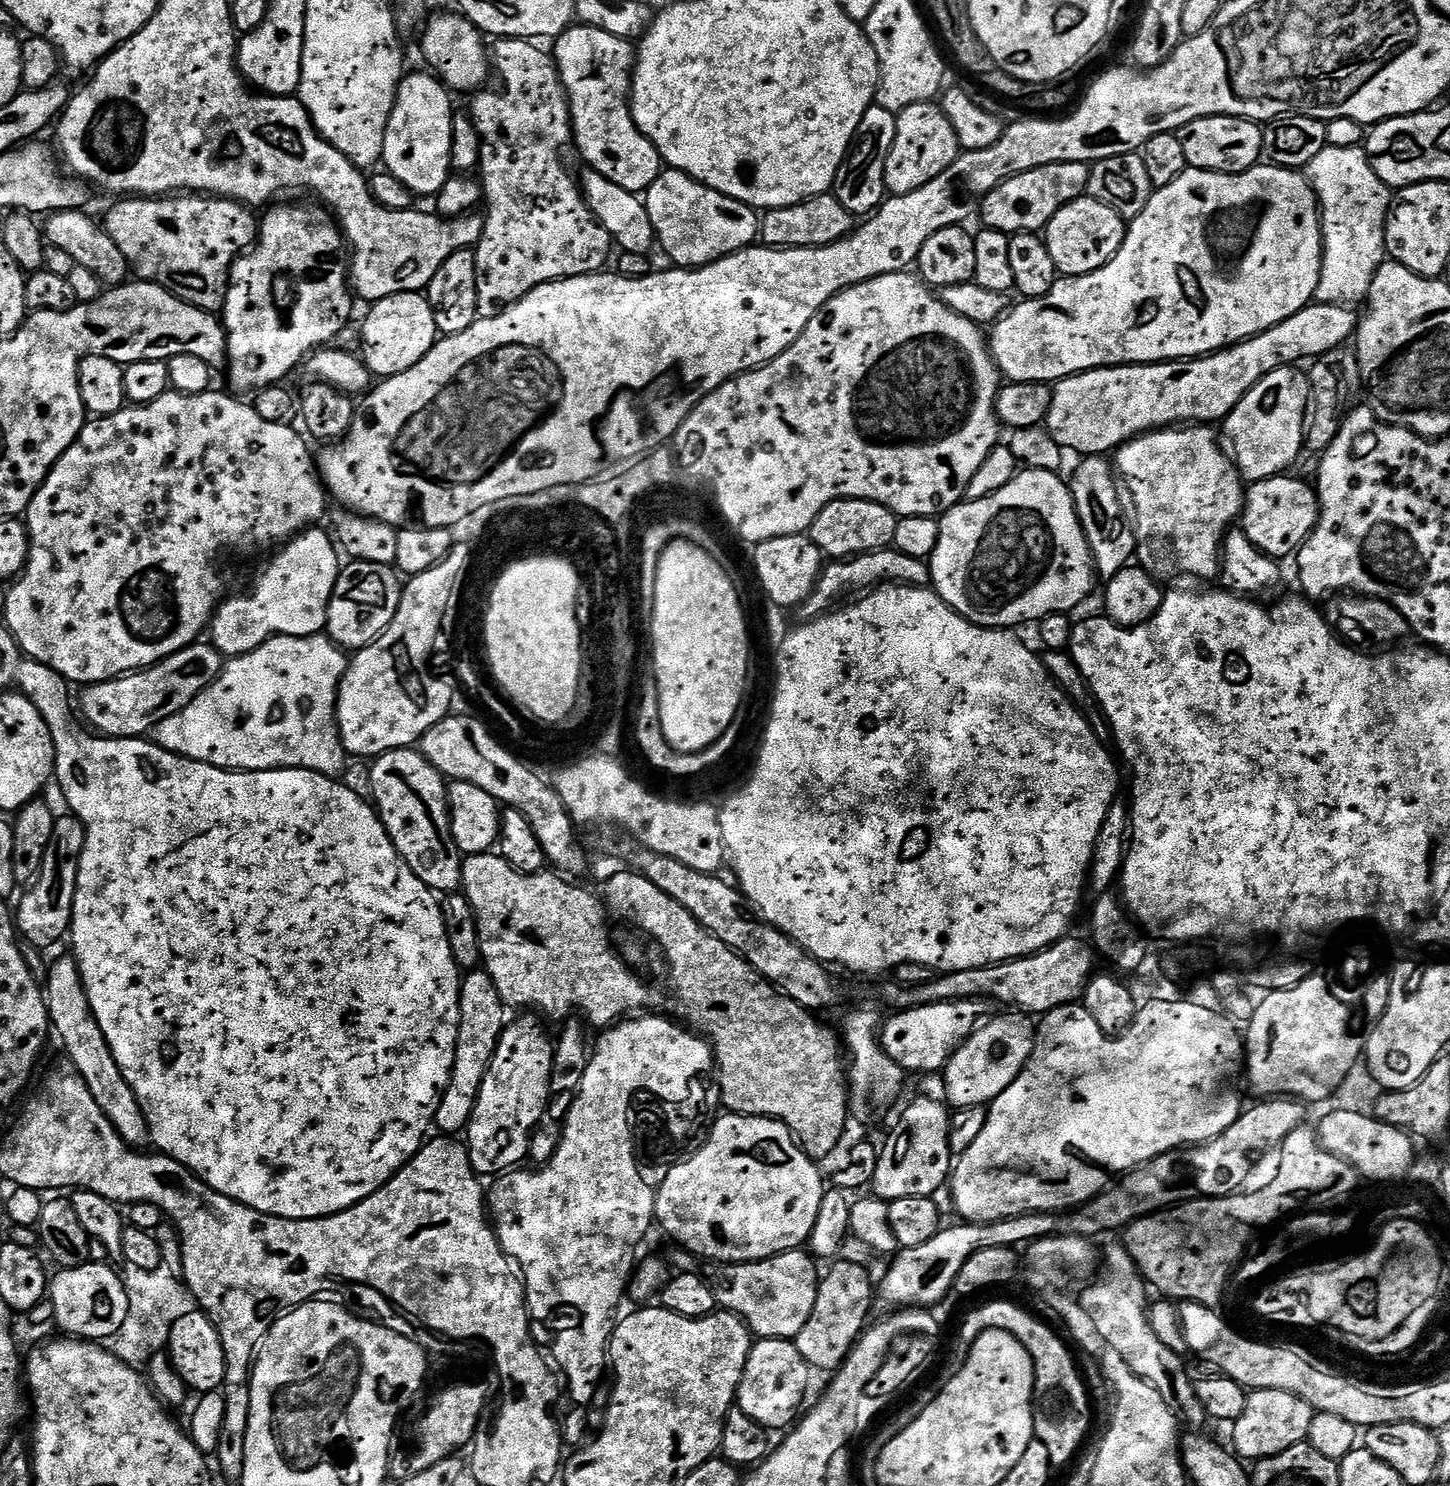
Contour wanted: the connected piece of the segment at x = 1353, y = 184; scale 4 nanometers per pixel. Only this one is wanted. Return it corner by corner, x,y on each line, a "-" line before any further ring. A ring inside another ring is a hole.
1363,147
1323,148
1306,169
1306,179
1320,205
1320,234
1324,241
1324,257
1318,278
1318,288
1314,297
1317,304
1363,305
1368,299
1370,282
1386,259
1384,251
1384,227
1388,221
1388,210
1394,199
1393,189
1389,188
1374,174

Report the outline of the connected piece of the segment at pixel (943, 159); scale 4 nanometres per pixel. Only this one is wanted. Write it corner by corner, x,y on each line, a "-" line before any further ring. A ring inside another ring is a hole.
939,103
910,106
898,113
896,118
896,133
886,162
884,187
893,196
910,194
926,186
926,182
934,182
938,174
942,174
959,158
961,151
954,126
950,126
950,118
946,118

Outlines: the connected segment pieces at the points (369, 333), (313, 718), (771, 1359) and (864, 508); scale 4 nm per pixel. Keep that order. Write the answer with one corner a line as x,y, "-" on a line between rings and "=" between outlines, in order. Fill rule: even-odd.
418,292
394,294
390,298
382,298
375,301
369,307
368,315
363,317
360,330
362,359
373,377
387,378
397,376
406,370
410,370
410,366
418,366
418,362
422,362
422,358
426,358
428,351
436,345
437,339
438,331
435,324
434,310
431,309
427,295
=
327,635
273,636
260,648
247,652
245,656
231,657
220,671
219,678
209,688
202,690
202,694
198,694
198,698
194,698
190,706
166,718
155,728
155,743
175,756
185,756
187,760
200,760
203,764
213,764
215,768
227,768
229,772
269,772
275,768
305,768
323,776
339,777
344,771
346,753
344,744
340,741
340,728
336,725
336,693
340,690
340,683
349,663
345,649
333,644
=
759,1339
752,1345
742,1382
737,1388
737,1407
766,1429
774,1432
787,1429
797,1419
795,1411
808,1390
810,1375
812,1370
798,1353
795,1341
=
835,500
830,502
814,518
810,529
813,542
825,557
839,562
865,552
891,549
894,545
894,530
898,517
886,506
869,500

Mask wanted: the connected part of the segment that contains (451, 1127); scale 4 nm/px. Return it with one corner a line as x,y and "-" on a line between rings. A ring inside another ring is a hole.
472,970
460,982
460,1029
454,1054
452,1077
438,1102
434,1128
440,1134
460,1134
467,1129
486,1078
486,1070
494,1058
500,1036
504,1033
506,1005
494,986
494,978
486,970
-
460,1132
460,1133
456,1133

